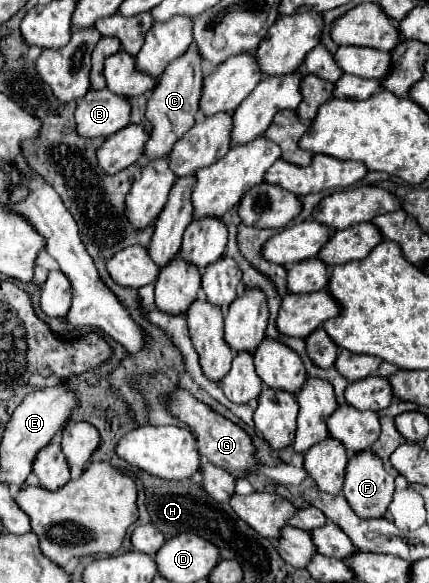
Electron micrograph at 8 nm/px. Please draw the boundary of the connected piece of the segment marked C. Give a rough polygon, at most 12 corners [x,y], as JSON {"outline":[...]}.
{"outline":[[195,48],[151,92],[143,160],[157,160],[195,124],[203,72]]}

